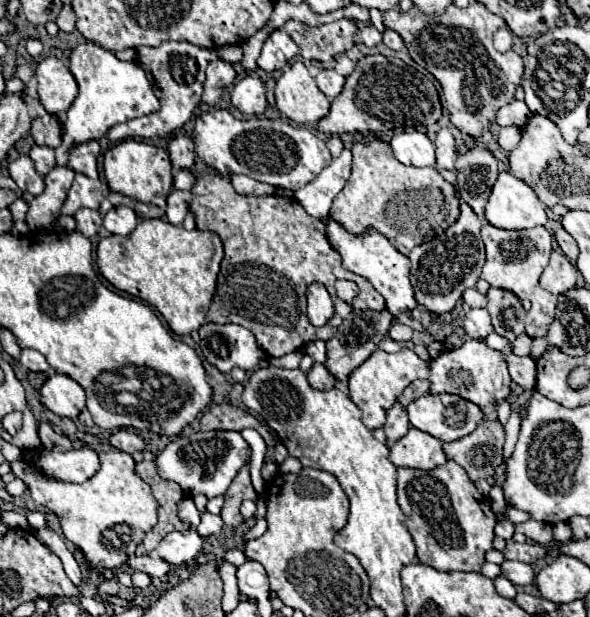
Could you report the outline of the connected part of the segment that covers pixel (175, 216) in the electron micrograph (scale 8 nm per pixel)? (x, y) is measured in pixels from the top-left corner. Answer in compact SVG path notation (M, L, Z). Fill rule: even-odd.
M173 190L167 196L167 220L171 224L181 224L185 214L189 212L189 202L191 202L191 192L181 192L181 190Z

